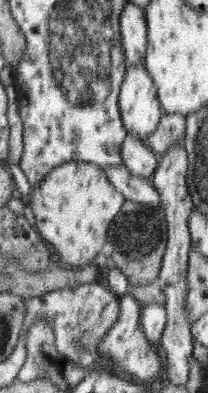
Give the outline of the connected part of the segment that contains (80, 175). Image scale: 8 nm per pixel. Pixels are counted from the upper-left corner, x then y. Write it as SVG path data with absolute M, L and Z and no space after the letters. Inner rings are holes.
M71 161L54 167L29 193L38 232L56 248L60 260L73 268L88 264L106 244L110 222L123 209L124 195L111 186L96 164Z

